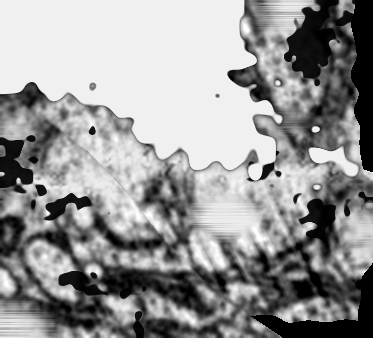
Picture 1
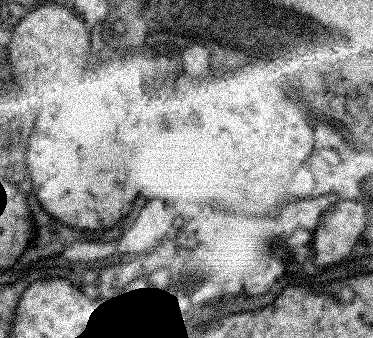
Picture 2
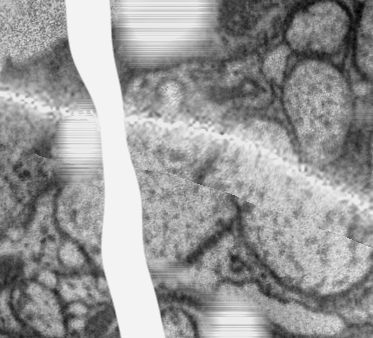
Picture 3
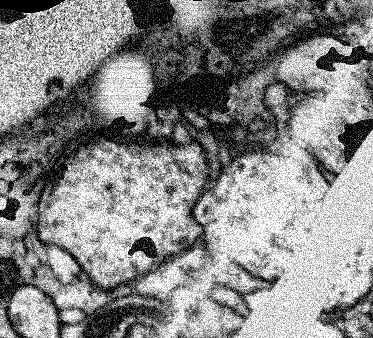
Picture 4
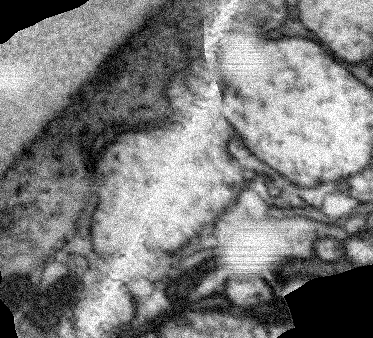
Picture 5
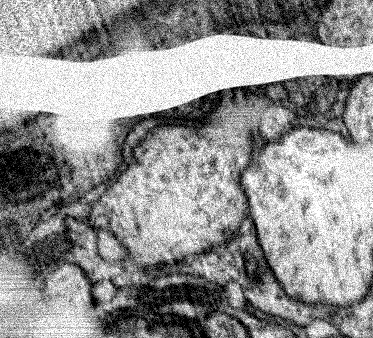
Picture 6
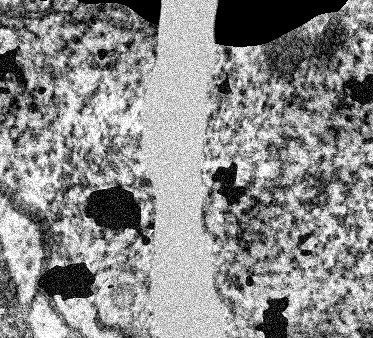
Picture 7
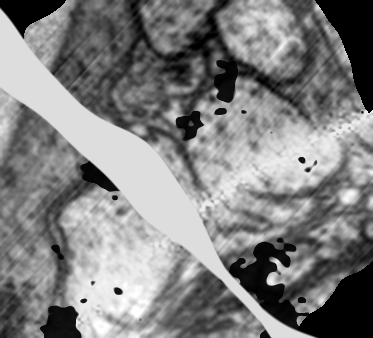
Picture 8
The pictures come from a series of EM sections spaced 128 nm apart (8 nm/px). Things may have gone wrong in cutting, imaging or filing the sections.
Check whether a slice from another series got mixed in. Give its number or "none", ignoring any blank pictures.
7

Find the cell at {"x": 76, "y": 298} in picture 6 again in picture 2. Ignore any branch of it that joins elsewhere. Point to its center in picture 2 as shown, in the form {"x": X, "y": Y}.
{"x": 338, "y": 229}

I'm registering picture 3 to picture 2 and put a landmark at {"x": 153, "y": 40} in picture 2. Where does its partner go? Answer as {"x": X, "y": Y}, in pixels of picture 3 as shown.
{"x": 218, "y": 61}

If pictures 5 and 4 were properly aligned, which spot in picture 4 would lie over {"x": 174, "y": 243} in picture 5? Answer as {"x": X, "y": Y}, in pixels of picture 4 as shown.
{"x": 108, "y": 285}

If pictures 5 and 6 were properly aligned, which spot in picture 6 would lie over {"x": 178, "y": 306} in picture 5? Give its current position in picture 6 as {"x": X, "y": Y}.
{"x": 138, "y": 317}

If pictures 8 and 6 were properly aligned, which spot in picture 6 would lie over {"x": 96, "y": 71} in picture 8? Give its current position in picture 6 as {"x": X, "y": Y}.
{"x": 248, "y": 4}

